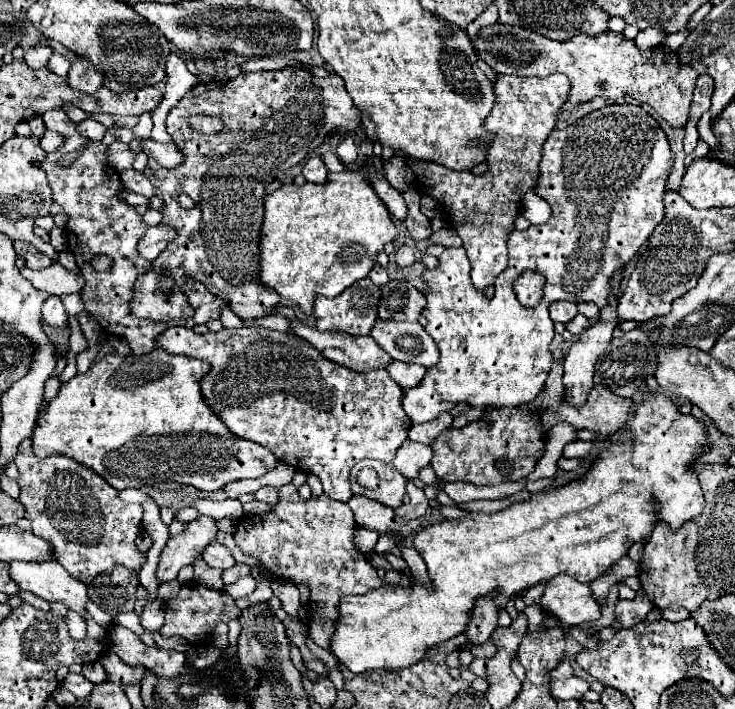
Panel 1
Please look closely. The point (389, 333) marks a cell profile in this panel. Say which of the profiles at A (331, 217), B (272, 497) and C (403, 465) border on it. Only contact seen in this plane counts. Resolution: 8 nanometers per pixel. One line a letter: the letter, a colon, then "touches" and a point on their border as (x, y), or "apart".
A: apart
B: apart
C: apart

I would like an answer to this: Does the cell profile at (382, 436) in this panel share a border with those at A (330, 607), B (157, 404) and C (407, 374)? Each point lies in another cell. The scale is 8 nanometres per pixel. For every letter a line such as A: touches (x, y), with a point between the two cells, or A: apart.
A: touches (335, 498)
B: touches (210, 406)
C: touches (394, 379)

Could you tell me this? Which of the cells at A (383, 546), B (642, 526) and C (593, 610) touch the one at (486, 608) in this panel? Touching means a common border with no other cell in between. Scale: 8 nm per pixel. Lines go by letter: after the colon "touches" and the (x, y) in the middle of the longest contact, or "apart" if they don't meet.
A: apart
B: touches (475, 604)
C: apart

